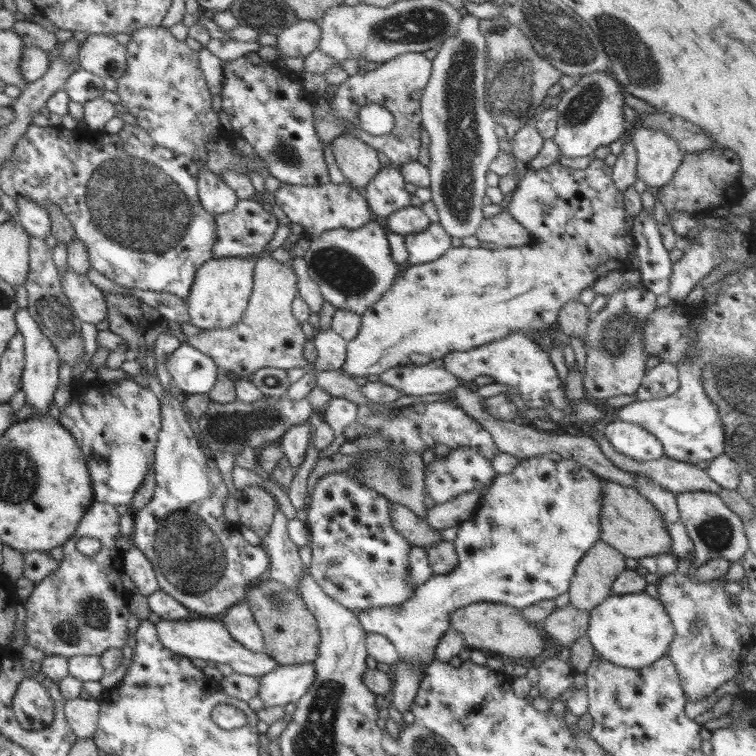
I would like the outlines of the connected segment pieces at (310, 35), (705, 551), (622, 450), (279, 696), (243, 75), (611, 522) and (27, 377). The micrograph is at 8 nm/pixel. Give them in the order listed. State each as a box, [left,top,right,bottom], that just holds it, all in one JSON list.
[[276,20,320,58],[676,491,748,566],[603,420,663,462],[257,662,316,708],[222,54,330,186],[600,479,672,559],[15,308,59,417]]

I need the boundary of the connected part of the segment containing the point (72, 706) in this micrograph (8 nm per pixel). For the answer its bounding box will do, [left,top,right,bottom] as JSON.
[64,697,99,738]

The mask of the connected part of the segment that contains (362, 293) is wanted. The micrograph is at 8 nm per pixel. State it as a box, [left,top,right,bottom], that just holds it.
[303,220,401,315]

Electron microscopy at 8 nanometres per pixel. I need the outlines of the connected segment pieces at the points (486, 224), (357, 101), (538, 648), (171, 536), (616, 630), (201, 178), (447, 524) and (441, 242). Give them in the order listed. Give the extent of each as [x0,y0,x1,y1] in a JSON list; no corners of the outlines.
[[476,211,535,247],[331,53,432,166],[450,601,545,663],[131,393,270,618],[586,592,675,669],[197,170,237,215],[425,487,485,532],[404,222,452,265]]

